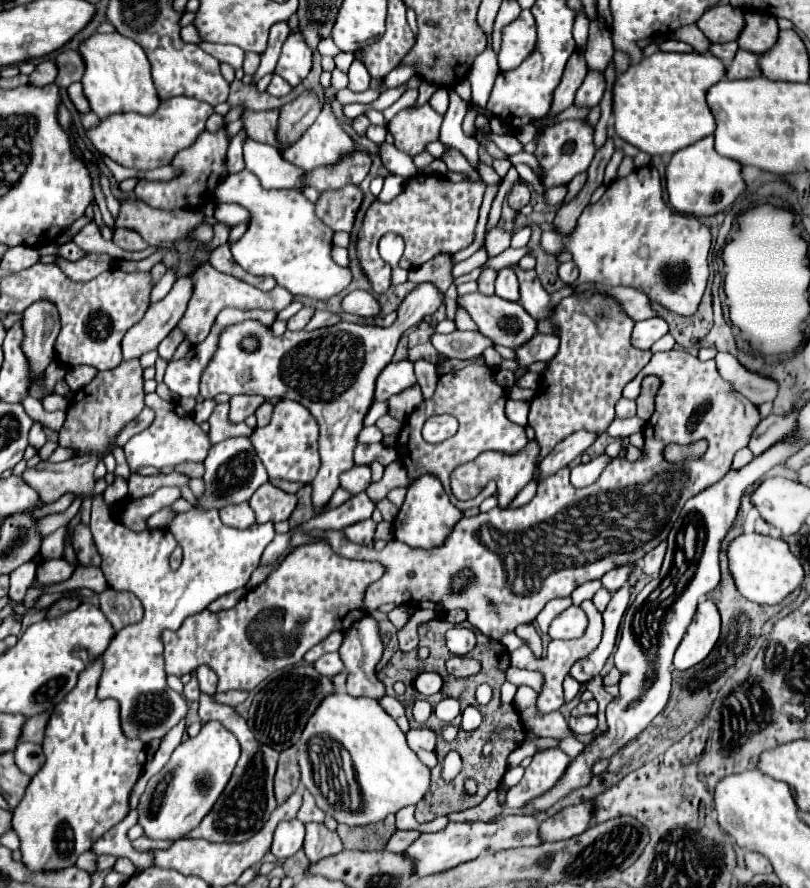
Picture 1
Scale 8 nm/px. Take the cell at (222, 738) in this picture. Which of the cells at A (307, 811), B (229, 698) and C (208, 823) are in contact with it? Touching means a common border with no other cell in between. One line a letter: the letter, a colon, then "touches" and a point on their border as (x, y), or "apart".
A: apart
B: apart
C: touches (231, 774)

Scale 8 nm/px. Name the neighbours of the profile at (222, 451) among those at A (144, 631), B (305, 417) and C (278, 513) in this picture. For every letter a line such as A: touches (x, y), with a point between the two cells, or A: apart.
A: touches (207, 509)
B: touches (259, 457)
C: touches (257, 489)

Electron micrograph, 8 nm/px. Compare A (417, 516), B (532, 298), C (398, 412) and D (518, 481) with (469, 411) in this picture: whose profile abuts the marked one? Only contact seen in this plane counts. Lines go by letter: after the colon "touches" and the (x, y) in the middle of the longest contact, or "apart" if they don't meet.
A: touches (443, 487)
B: apart
C: touches (415, 408)
D: touches (490, 481)

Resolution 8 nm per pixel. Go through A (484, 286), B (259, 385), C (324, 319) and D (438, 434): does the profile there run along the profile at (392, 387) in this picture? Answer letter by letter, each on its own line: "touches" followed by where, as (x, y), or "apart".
A: apart
B: touches (377, 378)
C: apart
D: apart

